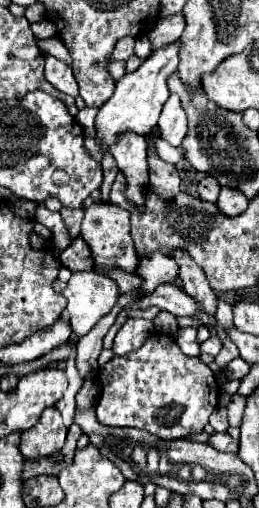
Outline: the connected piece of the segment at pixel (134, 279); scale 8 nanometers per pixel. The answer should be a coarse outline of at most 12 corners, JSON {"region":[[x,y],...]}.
{"region":[[110,270],[108,276],[122,294],[136,290],[142,282],[136,274]]}

